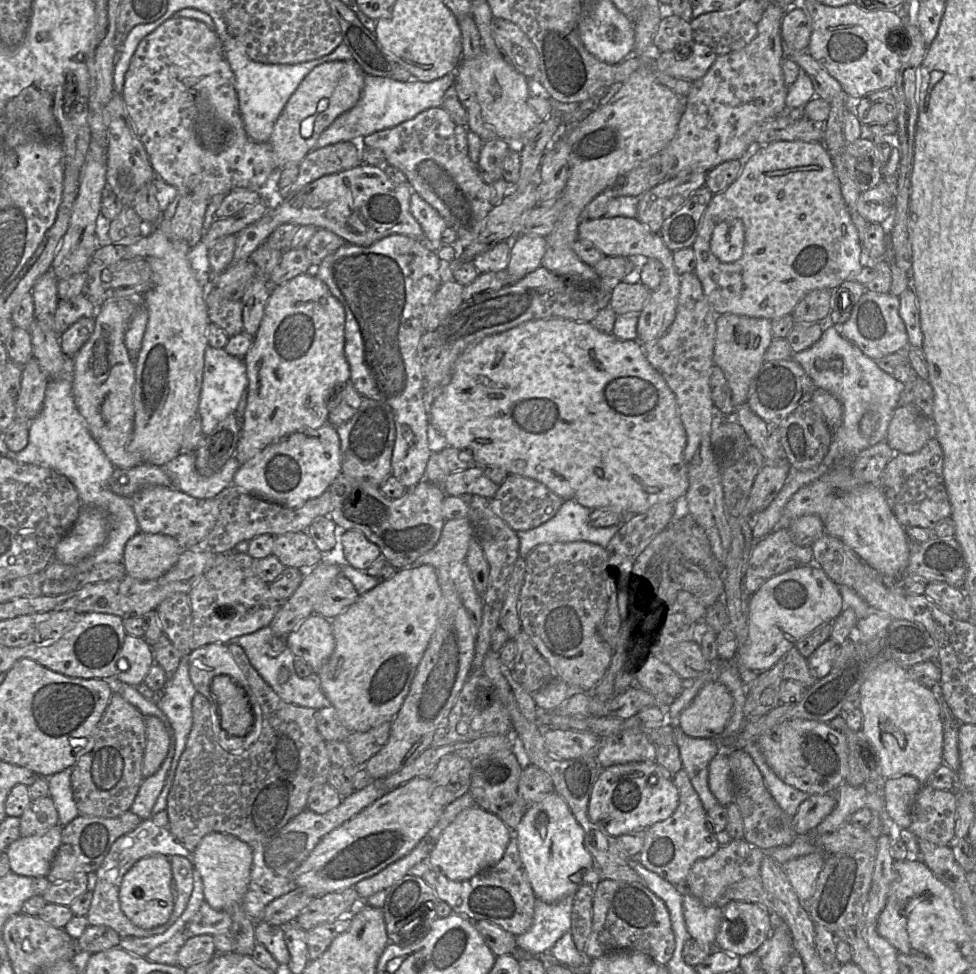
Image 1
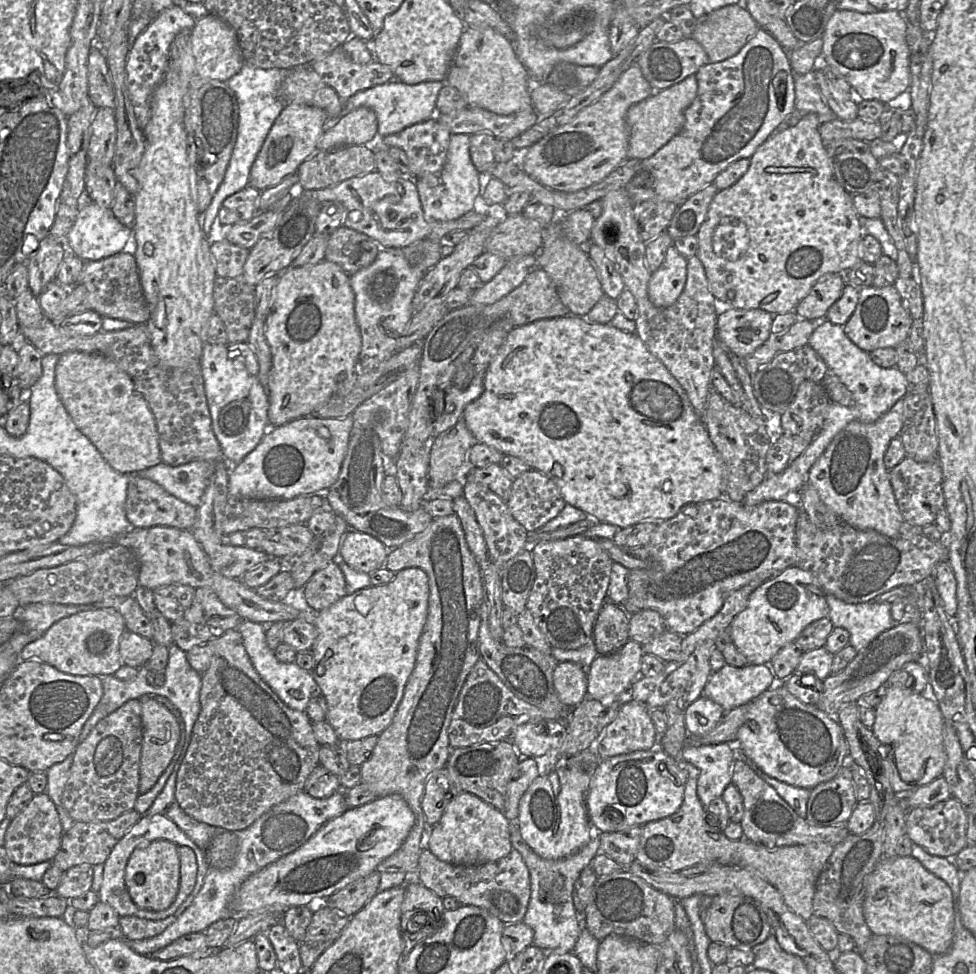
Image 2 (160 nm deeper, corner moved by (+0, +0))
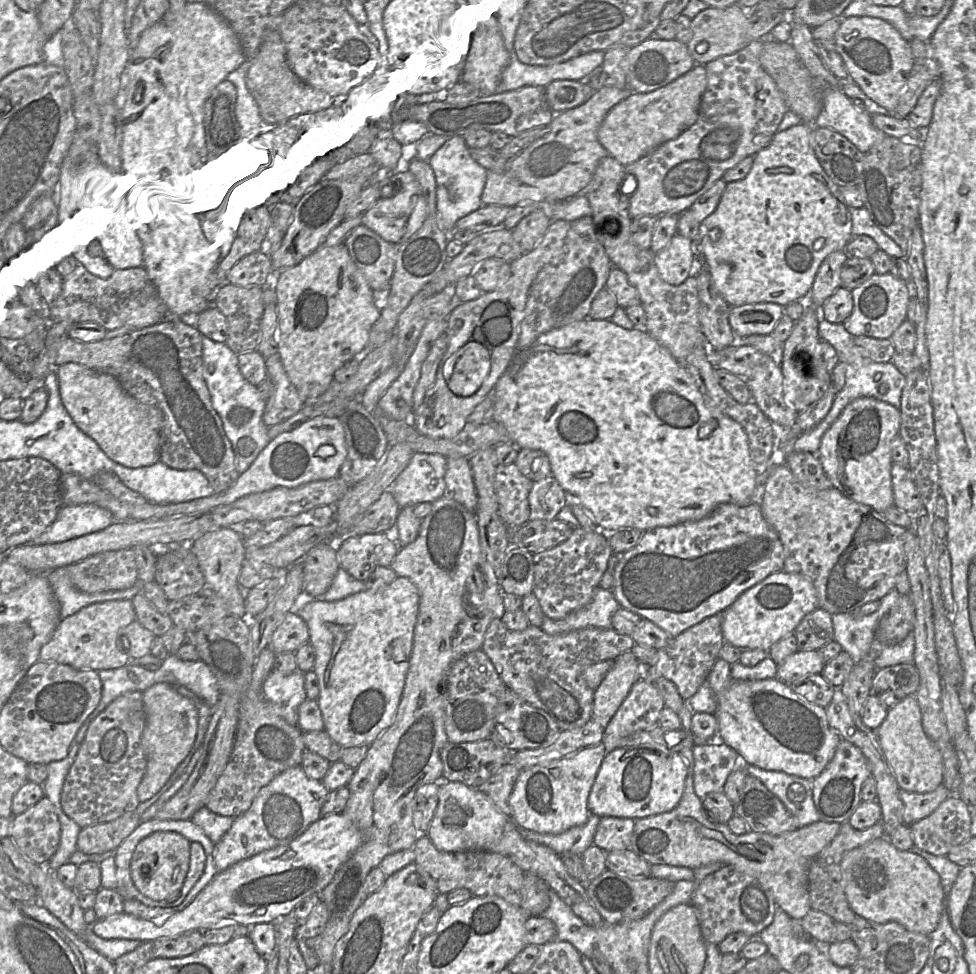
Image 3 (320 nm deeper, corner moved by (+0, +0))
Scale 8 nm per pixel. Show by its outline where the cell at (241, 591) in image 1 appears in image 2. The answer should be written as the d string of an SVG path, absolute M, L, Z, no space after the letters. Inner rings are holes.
M207 587L196 588L191 605L182 617L171 623L173 643L185 652L197 645L207 643L228 630L238 628L243 618L231 608L225 606L217 594Z

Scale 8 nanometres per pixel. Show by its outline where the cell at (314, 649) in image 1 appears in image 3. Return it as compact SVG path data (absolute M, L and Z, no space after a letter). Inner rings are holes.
M288 612L272 634L270 647L275 654L295 653L309 642L309 629L305 621L296 613Z

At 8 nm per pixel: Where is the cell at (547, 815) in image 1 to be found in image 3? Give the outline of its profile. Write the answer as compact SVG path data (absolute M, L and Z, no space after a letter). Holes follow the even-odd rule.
M600 742L546 766L536 765L521 770L509 797L512 817L517 826L540 834L555 835L585 824L589 817L589 794L606 754ZM553 768L560 770L558 778L551 775L550 770Z

